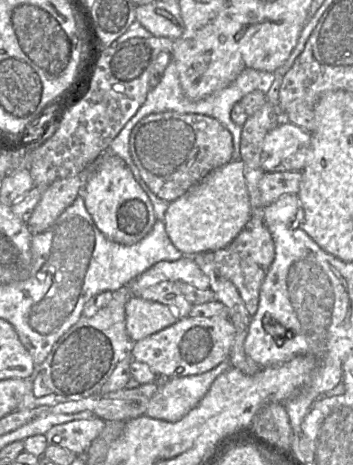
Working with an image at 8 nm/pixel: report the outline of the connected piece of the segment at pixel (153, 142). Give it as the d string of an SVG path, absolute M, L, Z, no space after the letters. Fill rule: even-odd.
M160 112L147 115L133 128L129 151L139 174L159 198L172 202L207 174L232 160L232 136L215 118L196 113Z

